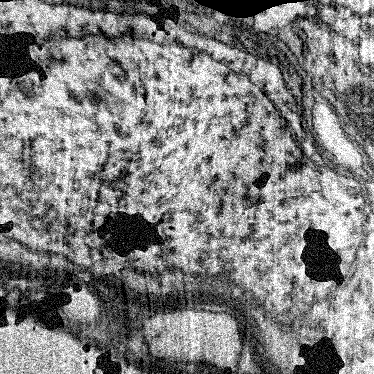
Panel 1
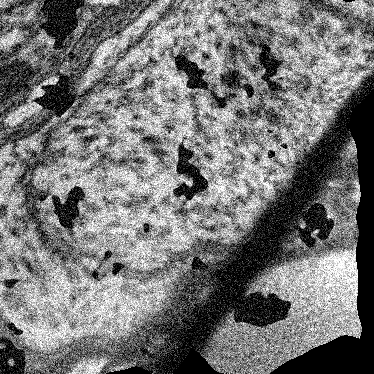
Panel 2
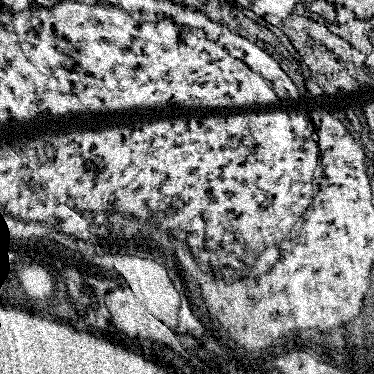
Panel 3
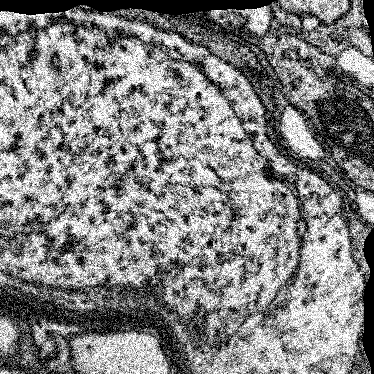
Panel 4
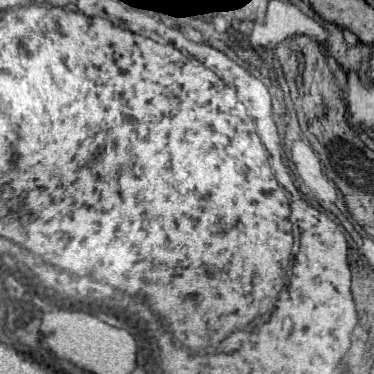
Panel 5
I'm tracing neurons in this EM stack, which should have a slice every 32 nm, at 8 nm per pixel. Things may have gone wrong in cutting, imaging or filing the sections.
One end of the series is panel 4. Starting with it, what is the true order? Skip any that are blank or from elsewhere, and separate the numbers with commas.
4, 3, 1, 5, 2

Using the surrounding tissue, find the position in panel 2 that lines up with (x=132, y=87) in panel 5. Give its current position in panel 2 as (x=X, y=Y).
(x=221, y=38)

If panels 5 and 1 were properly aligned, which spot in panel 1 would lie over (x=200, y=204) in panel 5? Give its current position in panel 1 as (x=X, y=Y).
(x=223, y=190)

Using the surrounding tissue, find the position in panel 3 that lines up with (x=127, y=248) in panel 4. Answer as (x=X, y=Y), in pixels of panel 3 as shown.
(x=137, y=178)

